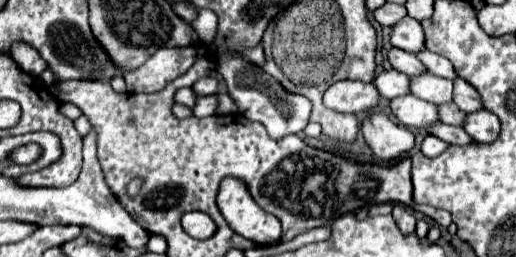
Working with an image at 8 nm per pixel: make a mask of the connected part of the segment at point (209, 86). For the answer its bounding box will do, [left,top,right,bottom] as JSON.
[192,77,218,97]

